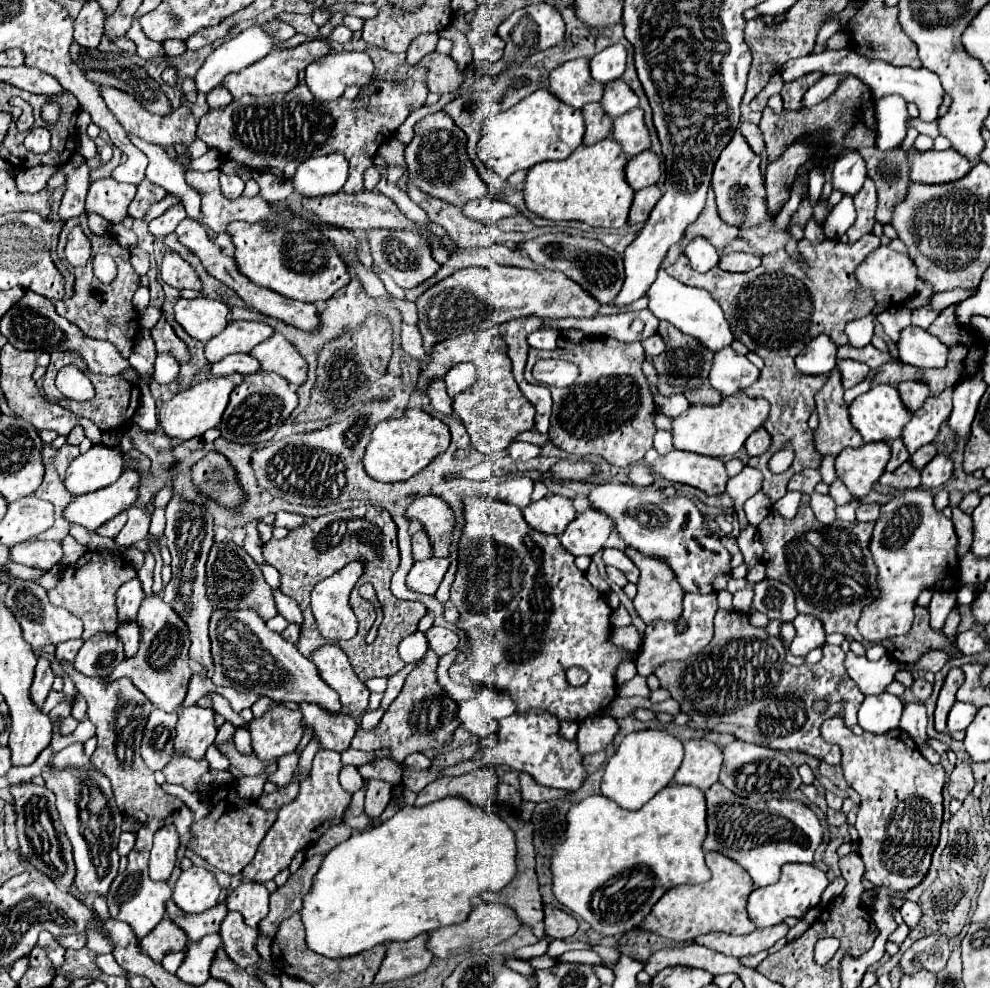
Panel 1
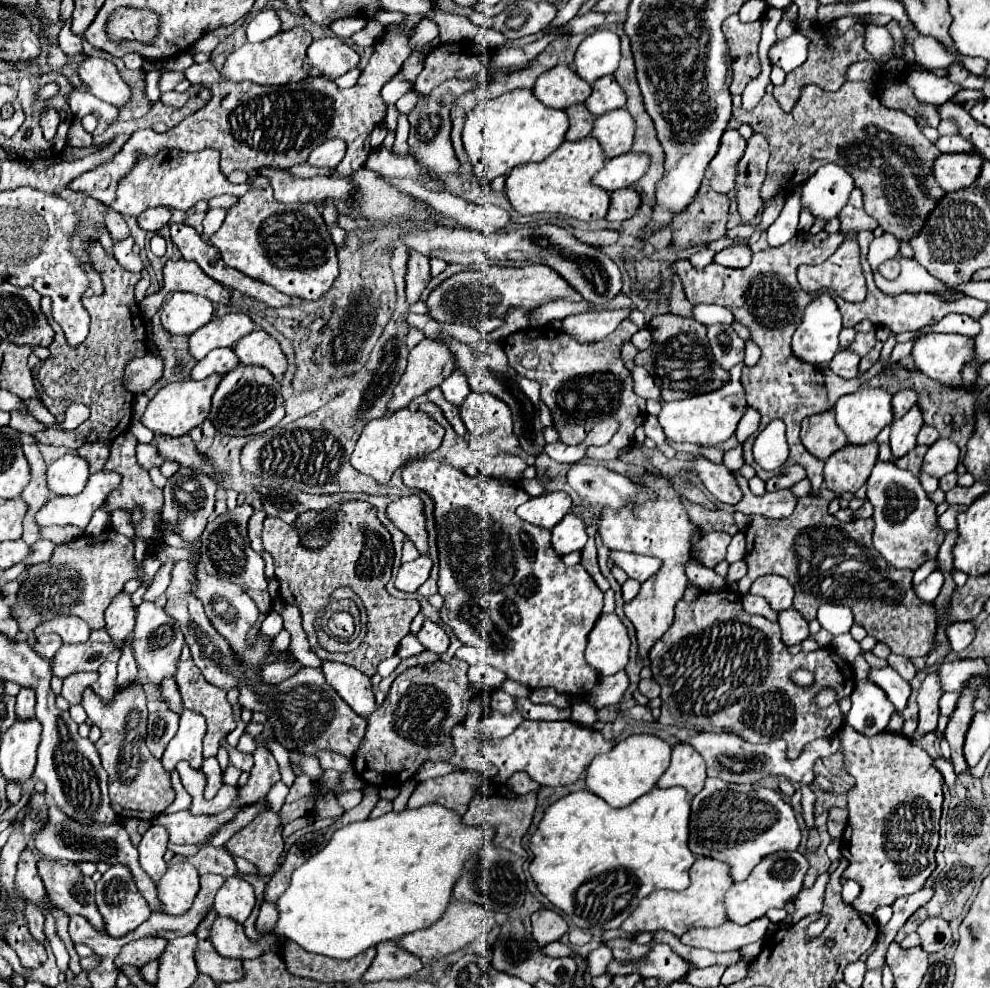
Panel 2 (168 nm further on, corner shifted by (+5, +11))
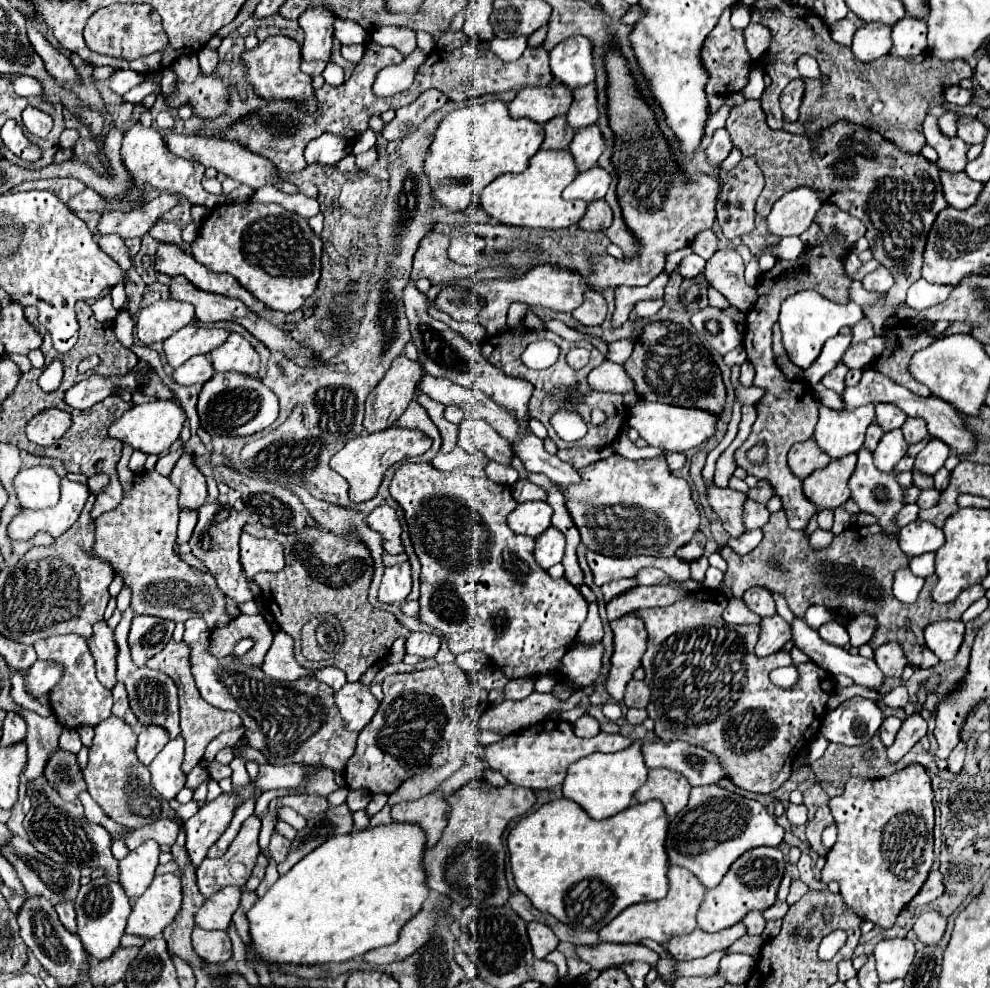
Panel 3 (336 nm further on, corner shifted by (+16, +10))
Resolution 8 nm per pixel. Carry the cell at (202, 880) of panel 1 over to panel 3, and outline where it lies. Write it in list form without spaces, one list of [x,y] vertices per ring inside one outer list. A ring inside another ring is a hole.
[[[172,872],[160,874],[148,890],[134,902],[126,932],[142,938],[162,936],[164,928],[172,924],[182,906],[182,884]]]

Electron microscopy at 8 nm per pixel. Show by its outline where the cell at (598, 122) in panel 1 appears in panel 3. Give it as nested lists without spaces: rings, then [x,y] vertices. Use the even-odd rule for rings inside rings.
[[[556,116],[552,120],[548,120],[544,124],[544,130],[546,130],[546,138],[544,138],[544,144],[542,148],[544,150],[564,150],[570,146],[572,138],[574,138],[574,128],[568,126],[566,122],[566,116]]]

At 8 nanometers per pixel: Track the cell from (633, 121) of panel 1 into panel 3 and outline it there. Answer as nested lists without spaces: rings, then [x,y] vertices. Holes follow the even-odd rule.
[[[596,124],[576,130],[574,140],[570,142],[570,152],[572,152],[580,172],[594,168],[598,158],[604,152],[604,148],[606,148],[606,140],[604,140],[604,136]]]

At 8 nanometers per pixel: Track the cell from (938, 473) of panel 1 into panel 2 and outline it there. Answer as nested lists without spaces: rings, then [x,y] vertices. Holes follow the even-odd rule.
[[[937,439],[935,445],[929,447],[923,459],[923,473],[929,473],[933,477],[943,477],[947,473],[953,473],[959,463],[959,447],[949,439]]]

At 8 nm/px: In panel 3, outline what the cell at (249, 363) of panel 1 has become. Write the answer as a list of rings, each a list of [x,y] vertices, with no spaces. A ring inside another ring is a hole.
[[[202,354],[202,356],[190,358],[180,368],[176,368],[172,378],[182,386],[192,386],[192,384],[204,384],[212,374],[214,374],[212,362],[206,354]]]

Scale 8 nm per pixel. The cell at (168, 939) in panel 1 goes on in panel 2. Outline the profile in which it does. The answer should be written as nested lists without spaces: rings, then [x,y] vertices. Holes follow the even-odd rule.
[[[145,937],[145,939],[137,939],[127,943],[119,957],[115,959],[115,967],[121,971],[125,965],[133,965],[133,967],[143,967],[149,961],[155,961],[161,957],[163,947],[167,945],[167,939],[159,939],[159,937]]]

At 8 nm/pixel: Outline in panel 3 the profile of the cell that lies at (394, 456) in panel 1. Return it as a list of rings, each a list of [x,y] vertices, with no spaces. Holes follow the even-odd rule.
[[[390,426],[382,432],[364,432],[358,434],[354,438],[350,438],[346,442],[346,446],[330,460],[330,466],[348,480],[350,484],[350,500],[354,502],[364,502],[376,496],[380,480],[384,478],[384,472],[396,464],[402,462],[406,458],[414,458],[424,454],[428,448],[432,446],[432,440],[420,432],[420,430],[410,430],[410,428],[402,428],[402,426]]]

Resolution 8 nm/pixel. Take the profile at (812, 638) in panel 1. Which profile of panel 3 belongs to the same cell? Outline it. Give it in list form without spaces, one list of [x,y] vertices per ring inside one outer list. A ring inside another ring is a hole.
[[[774,614],[768,618],[762,618],[760,622],[760,638],[756,642],[756,654],[758,656],[768,656],[784,648],[784,644],[790,640],[790,624],[782,620],[782,616]]]

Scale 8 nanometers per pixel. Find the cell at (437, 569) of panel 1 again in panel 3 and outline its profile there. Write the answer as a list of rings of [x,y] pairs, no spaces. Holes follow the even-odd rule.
[[[402,562],[396,566],[386,568],[378,600],[380,602],[394,602],[400,604],[406,600],[406,596],[412,590],[412,576],[410,576],[410,562]]]

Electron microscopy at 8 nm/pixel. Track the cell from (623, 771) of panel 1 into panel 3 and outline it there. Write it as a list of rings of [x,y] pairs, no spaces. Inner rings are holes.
[[[632,744],[620,752],[596,752],[568,768],[562,792],[564,798],[580,804],[592,818],[602,820],[618,814],[634,802],[634,792],[648,780],[648,768],[638,744]]]

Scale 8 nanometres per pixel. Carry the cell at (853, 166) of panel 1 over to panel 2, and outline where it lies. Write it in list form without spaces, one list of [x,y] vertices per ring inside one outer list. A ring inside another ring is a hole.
[[[823,165],[801,187],[801,209],[809,209],[815,219],[831,221],[847,205],[853,191],[853,177],[839,165]]]

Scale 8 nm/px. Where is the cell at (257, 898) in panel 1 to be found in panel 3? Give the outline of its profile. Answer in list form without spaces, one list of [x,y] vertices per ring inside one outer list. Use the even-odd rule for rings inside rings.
[[[226,886],[212,894],[196,912],[196,926],[204,930],[226,930],[240,904],[240,896],[242,892],[236,886]]]

